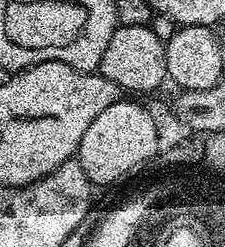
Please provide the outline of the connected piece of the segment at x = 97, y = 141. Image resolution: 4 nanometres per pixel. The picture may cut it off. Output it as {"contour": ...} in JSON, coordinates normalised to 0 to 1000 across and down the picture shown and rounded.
{"contour":[[[556,413],[476,425],[476,441],[458,441],[422,490],[404,490],[387,538],[369,538],[369,571],[342,595],[342,656],[369,700],[387,700],[400,745],[436,761],[582,704],[698,611],[698,498],[680,486],[676,457],[609,417]]]}

